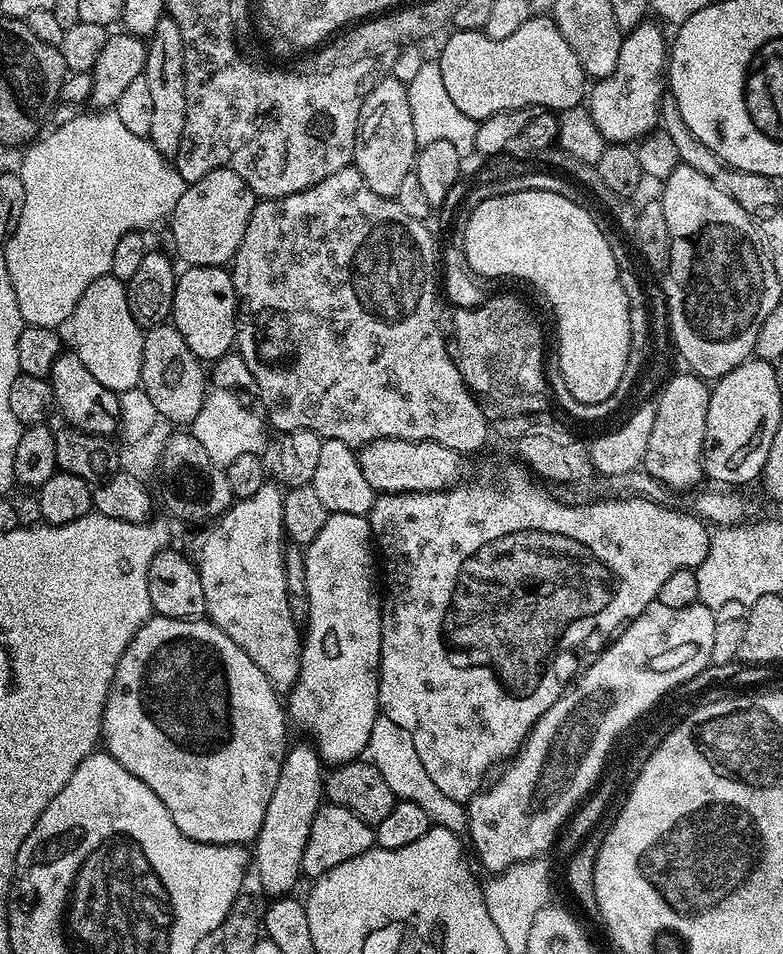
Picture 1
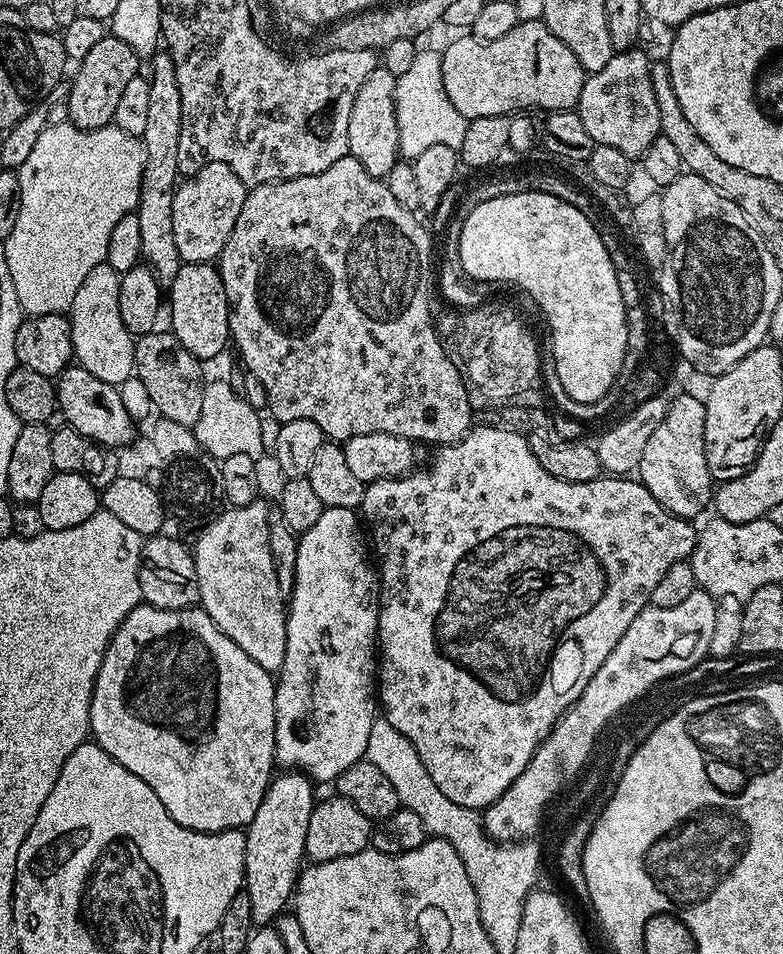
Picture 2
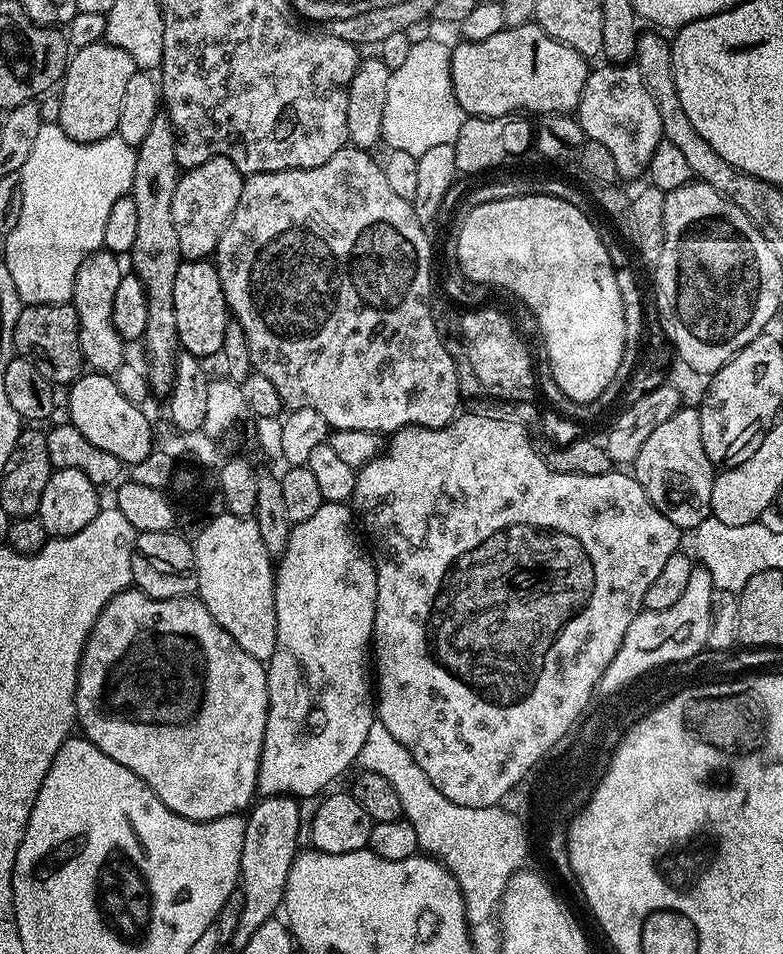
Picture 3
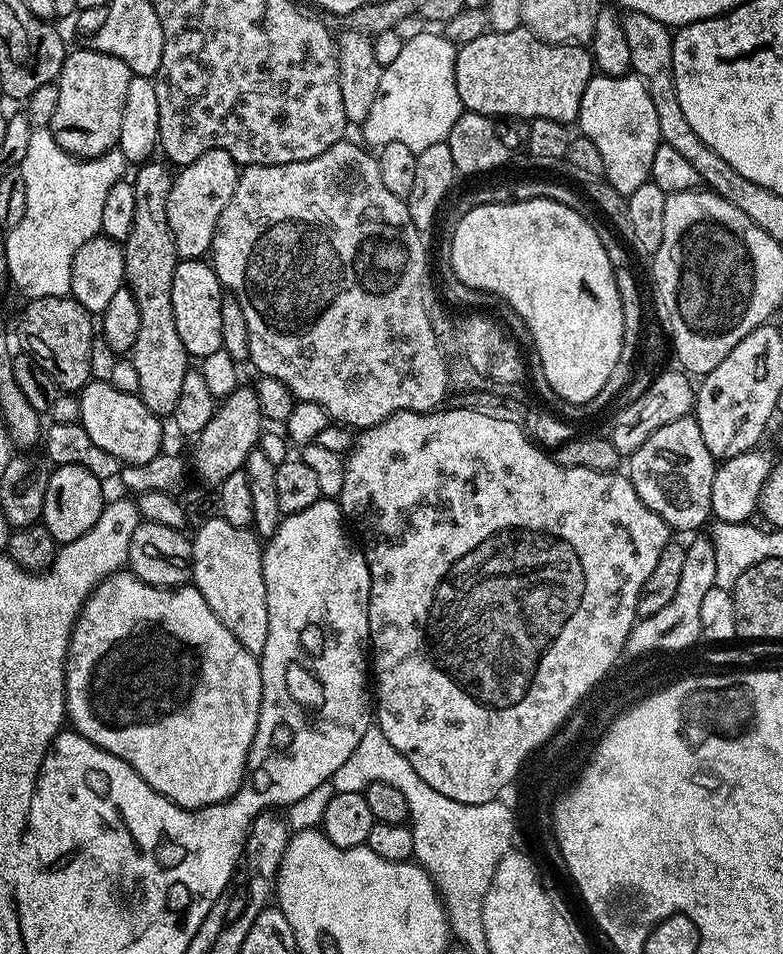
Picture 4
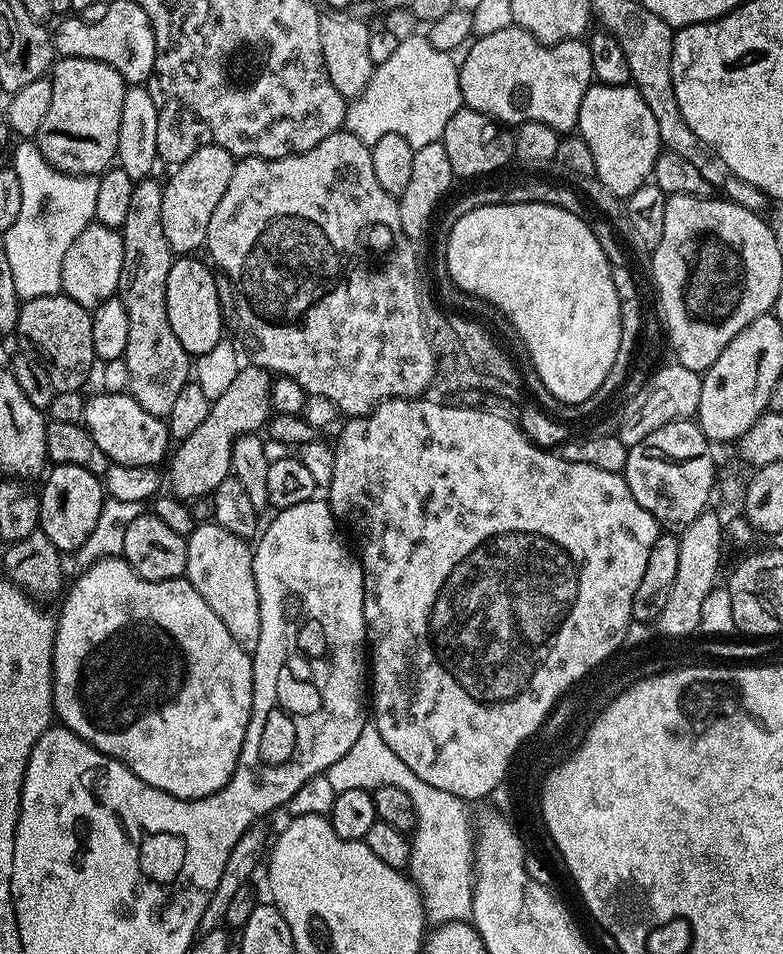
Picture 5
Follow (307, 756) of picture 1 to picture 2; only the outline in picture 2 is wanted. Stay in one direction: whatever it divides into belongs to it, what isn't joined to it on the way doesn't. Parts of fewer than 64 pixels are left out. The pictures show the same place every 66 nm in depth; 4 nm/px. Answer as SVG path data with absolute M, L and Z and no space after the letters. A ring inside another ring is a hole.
M286 770L280 775L269 784L262 798L262 806L258 806L257 813L244 832L246 866L243 891L250 898L250 914L256 926L271 925L293 899L296 882L306 860L306 829L310 826L310 814L318 799L317 793L312 793L313 781L303 772Z

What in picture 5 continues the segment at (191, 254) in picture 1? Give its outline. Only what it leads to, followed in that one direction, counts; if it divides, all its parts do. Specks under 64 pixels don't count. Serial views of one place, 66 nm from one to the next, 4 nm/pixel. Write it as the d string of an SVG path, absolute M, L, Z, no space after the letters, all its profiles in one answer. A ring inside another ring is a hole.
M207 144L186 162L175 165L171 169L172 177L163 185L162 194L162 234L166 234L166 242L176 254L196 254L207 245L210 217L214 214L218 202L222 202L222 194L226 194L226 186L230 186L230 174L234 174L237 157L231 156L222 146Z

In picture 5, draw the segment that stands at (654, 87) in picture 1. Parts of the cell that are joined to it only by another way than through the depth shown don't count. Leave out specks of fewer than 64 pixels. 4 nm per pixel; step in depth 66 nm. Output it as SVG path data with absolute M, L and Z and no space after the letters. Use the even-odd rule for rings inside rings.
M593 82L582 98L576 128L586 146L590 146L590 154L594 154L595 177L616 196L626 198L638 186L652 180L652 171L662 151L658 122L654 122L646 98L632 84L610 86Z

